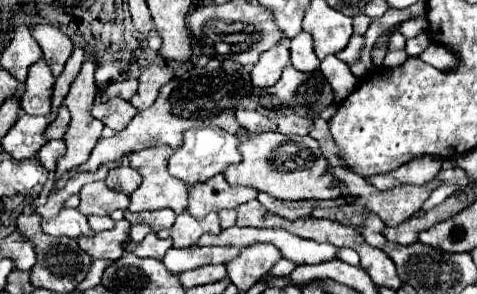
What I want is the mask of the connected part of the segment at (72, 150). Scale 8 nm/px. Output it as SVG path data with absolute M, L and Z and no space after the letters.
M89 55L87 61L85 61L83 67L81 67L77 79L71 83L71 89L69 89L67 97L65 97L65 105L67 105L69 113L71 113L71 123L69 123L67 133L65 133L67 153L57 161L57 177L61 177L65 171L69 171L69 169L73 169L73 167L79 167L79 165L87 163L87 159L89 159L89 155L91 155L91 151L93 151L97 139L101 137L101 133L103 133L103 129L105 129L105 125L103 125L99 119L91 117L90 112L91 106L98 93L94 79L95 67L97 67L95 55Z

